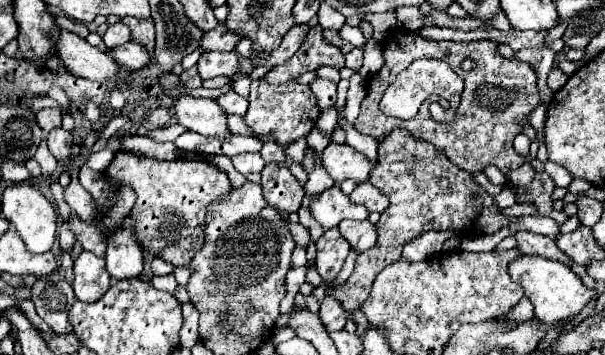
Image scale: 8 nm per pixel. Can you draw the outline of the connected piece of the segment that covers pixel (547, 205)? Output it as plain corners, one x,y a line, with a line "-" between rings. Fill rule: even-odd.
543,171
543,173
537,173
535,179
533,179
533,183
529,183
529,185
525,185
525,187
515,187
515,191
517,191
517,189
523,189
523,191
529,191
529,193
531,193
531,199
533,199
539,215
551,217
559,224
564,223
566,219
569,218
564,212
561,213
551,207
551,205
553,205
553,201
551,201
551,191
555,189
555,183
553,183
553,179
551,179
545,171

